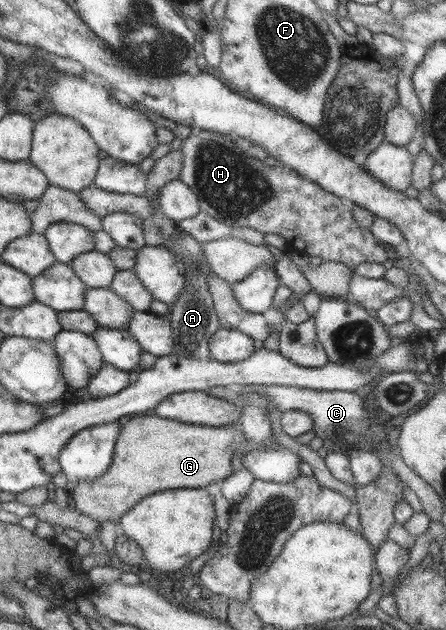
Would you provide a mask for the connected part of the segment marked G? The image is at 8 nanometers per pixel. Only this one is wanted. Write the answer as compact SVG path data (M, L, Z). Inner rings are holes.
M135 415L120 427L108 468L94 480L77 482L68 495L69 502L75 504L75 509L80 514L89 516L99 524L106 522L106 520L117 524L119 518L145 496L163 490L204 488L210 482L222 482L232 473L230 458L232 458L234 450L245 441L245 436L237 424L214 428L213 426L186 424L155 415Z

